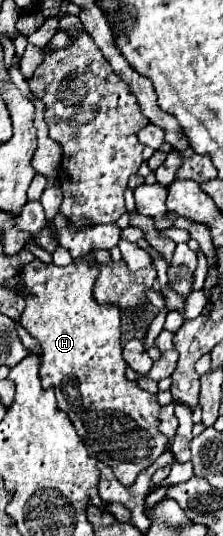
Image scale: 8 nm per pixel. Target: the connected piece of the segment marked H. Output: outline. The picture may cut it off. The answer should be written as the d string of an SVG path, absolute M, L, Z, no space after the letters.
M91 254L77 256L67 266L45 264L39 258L21 266L17 286L27 306L19 322L43 350L41 386L53 386L59 408L67 412L87 452L111 466L119 482L129 486L143 468L167 450L167 442L157 430L161 412L157 396L141 390L137 382L129 382L125 376L119 308L99 304L93 298L97 274L99 268Z

